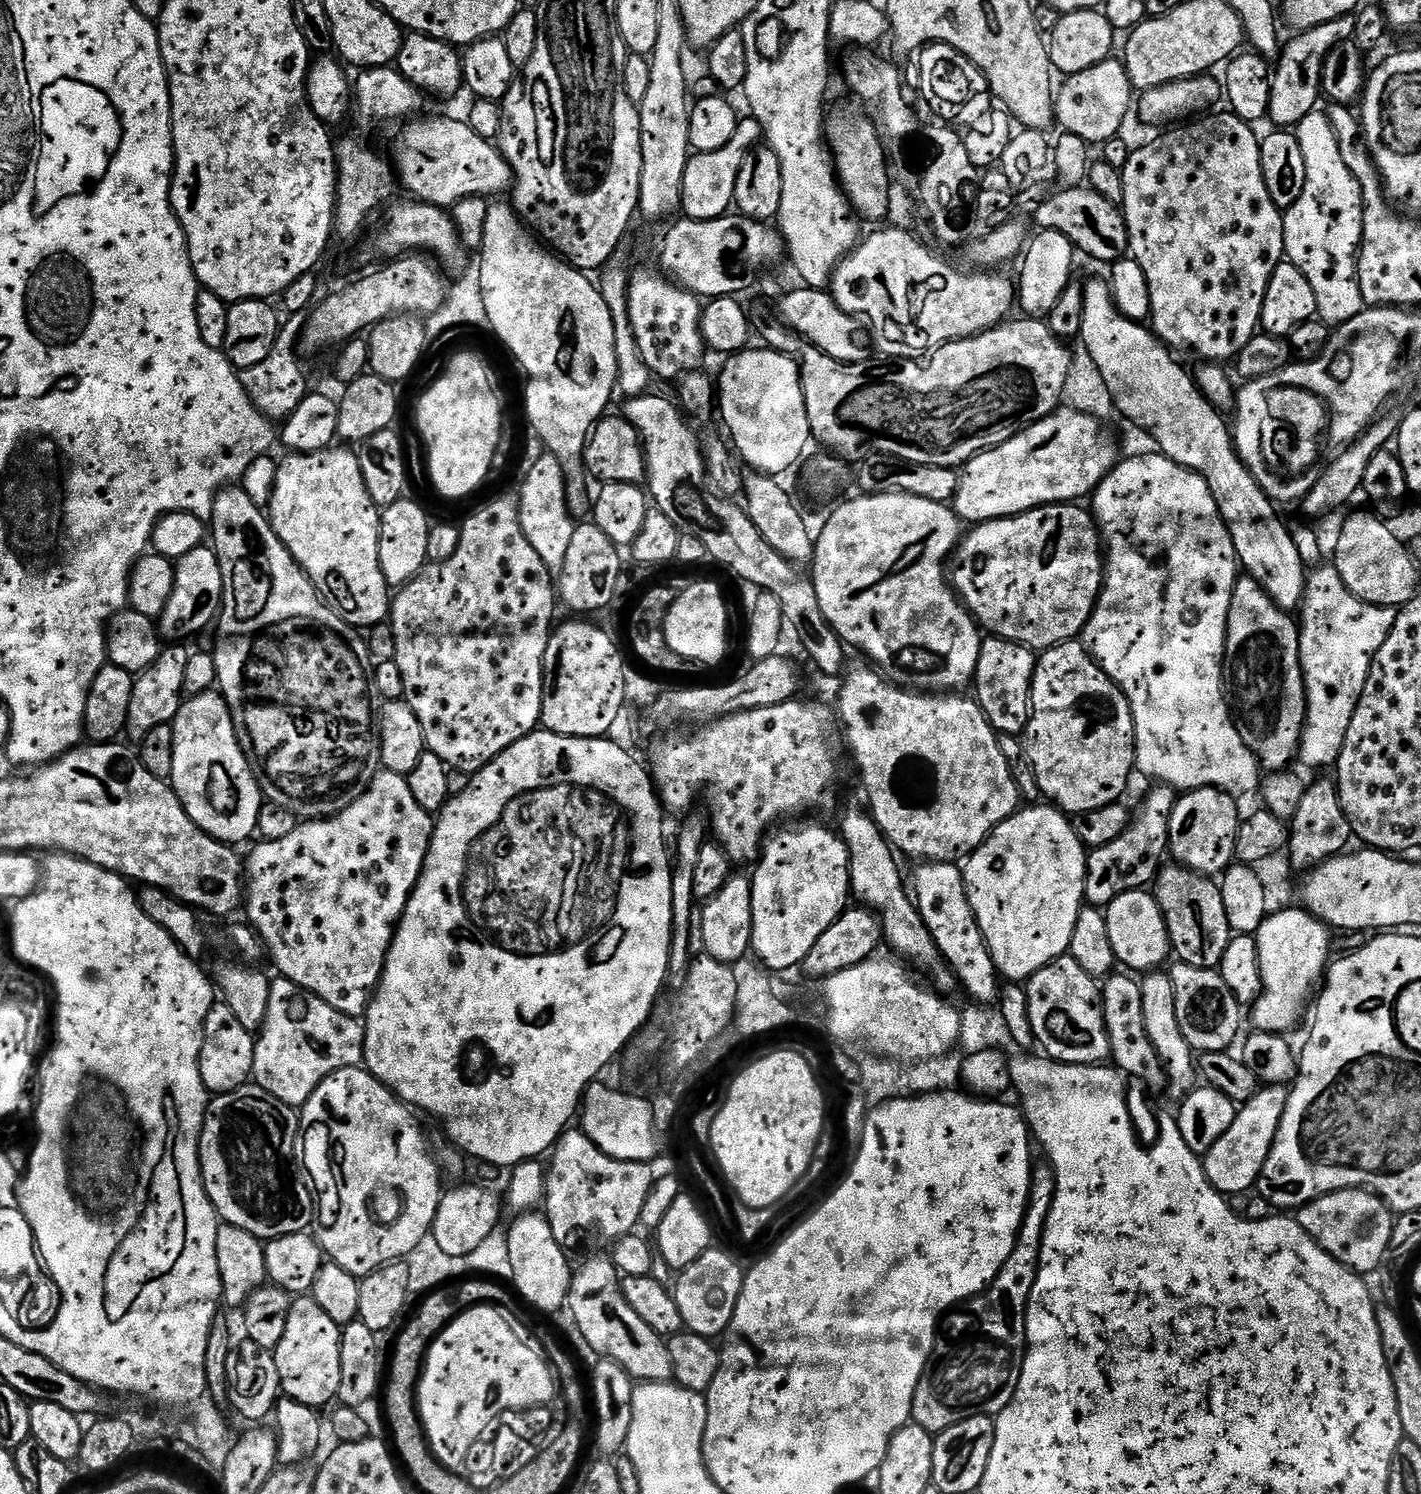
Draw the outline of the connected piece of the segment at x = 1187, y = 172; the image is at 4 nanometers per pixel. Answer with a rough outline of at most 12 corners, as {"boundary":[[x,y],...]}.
{"boundary":[[1223,111],[1129,151],[1169,349],[1231,361],[1285,259],[1261,137]]}

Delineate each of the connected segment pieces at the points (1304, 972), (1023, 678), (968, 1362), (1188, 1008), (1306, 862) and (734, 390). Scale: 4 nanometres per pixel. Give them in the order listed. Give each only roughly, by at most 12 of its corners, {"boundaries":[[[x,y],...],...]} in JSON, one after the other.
{"boundaries":[[[1303,907],[1254,935],[1258,1032],[1291,1033],[1326,975],[1333,933]],[[981,639],[974,699],[1001,737],[1032,707],[1037,653]],[[1032,1170],[998,1278],[947,1313],[911,1423],[994,1418],[1018,1386],[1056,1193]],[[1179,962],[1170,975],[1182,1038],[1227,1053],[1242,1005],[1219,971]],[[1333,781],[1309,783],[1290,819],[1293,869],[1353,843]],[[725,359],[718,408],[739,459],[779,477],[813,439],[799,364]]]}

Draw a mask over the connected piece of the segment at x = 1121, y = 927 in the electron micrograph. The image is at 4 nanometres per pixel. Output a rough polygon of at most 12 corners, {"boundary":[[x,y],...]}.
{"boundary":[[1151,891],[1118,894],[1104,912],[1110,946],[1136,974],[1172,952]]}

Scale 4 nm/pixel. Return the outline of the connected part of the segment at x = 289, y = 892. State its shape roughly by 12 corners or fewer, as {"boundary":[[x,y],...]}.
{"boundary":[[381,770],[246,856],[283,979],[363,1017],[433,813]]}

